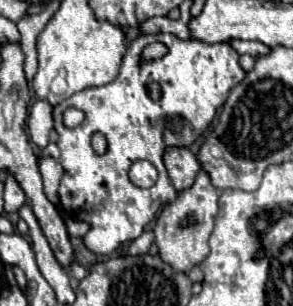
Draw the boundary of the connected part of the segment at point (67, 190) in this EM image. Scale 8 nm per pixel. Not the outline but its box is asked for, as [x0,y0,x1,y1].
[53,32,245,256]

